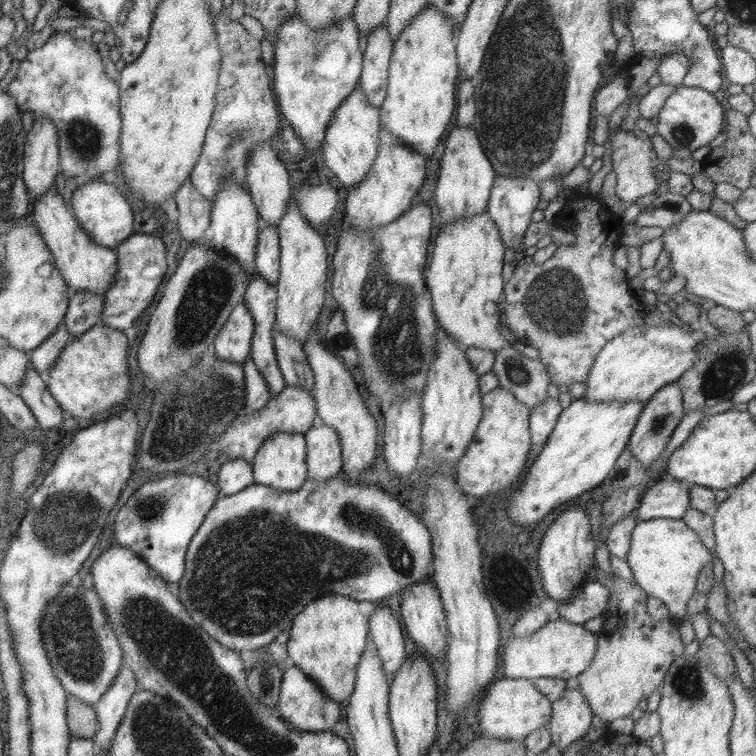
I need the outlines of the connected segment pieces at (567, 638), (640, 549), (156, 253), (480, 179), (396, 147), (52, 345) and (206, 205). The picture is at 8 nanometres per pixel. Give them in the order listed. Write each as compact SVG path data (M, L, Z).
M565 620L548 621L540 630L527 637L513 636L502 652L502 672L506 678L563 678L578 676L587 669L596 652L596 635L584 625Z
M655 518L638 522L627 550L627 563L632 567L635 583L648 598L658 598L669 608L672 617L687 618L687 605L697 588L697 578L704 565L712 565L712 555L682 519Z
M134 232L117 247L116 278L111 282L111 287L103 294L103 323L108 327L130 333L134 330L136 320L152 303L153 296L158 290L158 285L164 278L168 264L166 263L166 247L162 238L156 233Z
M454 127L446 138L444 154L440 162L440 180L436 186L436 206L441 211L441 224L451 223L487 210L490 191L497 177L490 159L484 154L476 131L472 127Z
M382 124L379 132L378 154L363 181L347 188L346 214L352 218L351 227L372 232L398 218L418 198L418 190L426 176L426 161L422 153L410 148Z
M62 322L50 338L44 339L44 344L30 353L30 366L34 367L40 376L47 381L48 371L54 366L56 358L60 358L60 352L71 342L68 328L65 322Z
M190 177L175 192L175 200L179 210L179 230L184 239L196 242L210 227L212 202L198 192Z

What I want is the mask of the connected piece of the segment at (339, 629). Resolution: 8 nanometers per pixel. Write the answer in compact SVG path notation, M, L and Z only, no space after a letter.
M327 594L310 602L292 621L287 656L332 700L347 700L354 690L357 666L369 637L369 617L366 608L356 600Z

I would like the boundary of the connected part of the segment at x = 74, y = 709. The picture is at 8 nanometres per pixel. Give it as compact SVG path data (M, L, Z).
M72 695L67 698L67 723L72 736L78 738L92 739L99 729L95 707Z

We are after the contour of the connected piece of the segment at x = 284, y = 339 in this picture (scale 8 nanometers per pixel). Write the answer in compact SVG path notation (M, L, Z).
M274 331L274 347L278 366L286 386L300 386L312 392L315 377L307 355L296 338Z

